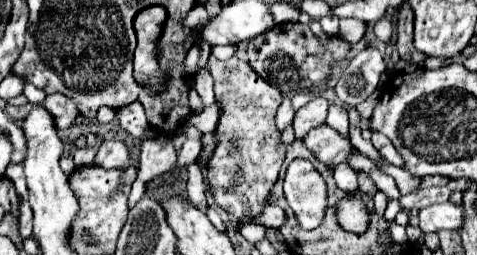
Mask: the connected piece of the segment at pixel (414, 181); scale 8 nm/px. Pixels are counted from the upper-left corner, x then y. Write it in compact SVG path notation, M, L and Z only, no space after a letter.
M386 163L384 173L392 175L392 177L396 179L396 185L398 185L398 189L400 189L402 195L416 191L416 189L420 187L420 183L422 183L422 177L414 177L410 171L400 169L400 167L394 167L394 165L390 165L390 163Z

